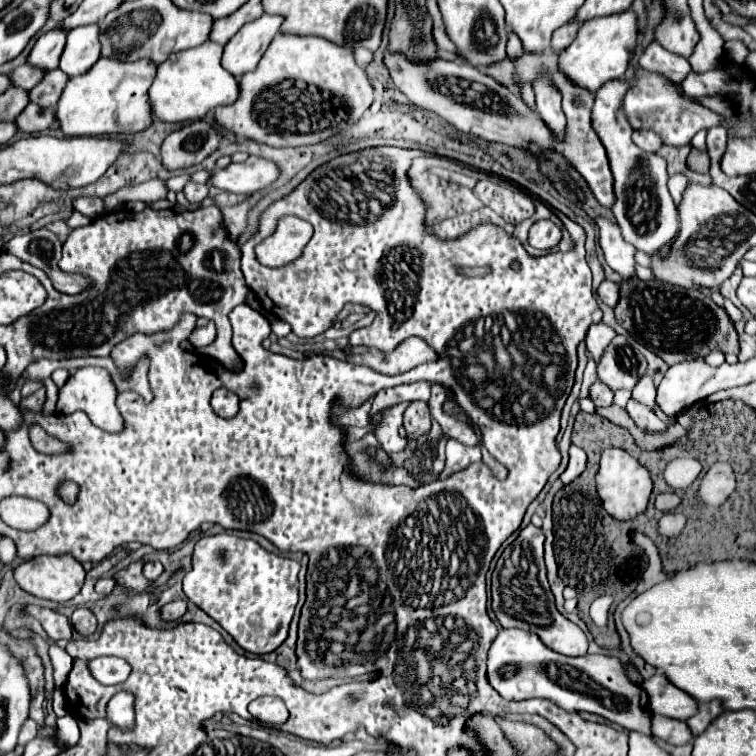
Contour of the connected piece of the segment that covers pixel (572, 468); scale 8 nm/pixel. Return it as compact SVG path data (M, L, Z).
M570 446L570 462L568 462L568 468L560 474L560 480L564 484L570 484L580 476L584 468L586 468L586 452L578 446Z

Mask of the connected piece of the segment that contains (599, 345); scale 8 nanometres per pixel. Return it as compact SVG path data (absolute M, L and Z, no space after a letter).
M604 322L590 326L588 336L586 336L586 348L588 348L590 356L594 358L594 362L598 362L602 358L602 352L608 348L608 344L614 336L616 336L616 330Z

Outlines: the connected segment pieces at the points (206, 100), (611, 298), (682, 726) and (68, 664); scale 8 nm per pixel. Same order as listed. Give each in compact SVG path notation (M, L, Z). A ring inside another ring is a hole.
M206 42L198 48L176 52L174 56L170 56L170 60L164 60L158 66L156 78L148 92L154 118L162 122L192 122L204 118L218 106L232 104L238 98L238 80L222 68L222 50L224 48L220 44Z
M604 280L600 286L598 286L598 296L604 304L608 304L610 308L614 308L618 304L618 284L616 282L610 282L610 280Z
M658 714L652 716L652 734L668 744L688 744L694 738L686 722Z
M55 644L49 648L49 656L53 665L53 677L56 688L62 688L72 669L73 659L67 652Z

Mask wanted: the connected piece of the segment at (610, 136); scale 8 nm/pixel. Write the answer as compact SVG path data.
M610 80L610 82L602 84L602 88L598 88L598 92L594 94L592 124L608 152L610 168L614 174L616 202L612 206L612 212L622 230L622 236L636 250L654 254L660 246L664 246L678 232L678 214L676 214L672 196L666 188L666 182L668 182L666 160L658 154L648 154L648 152L640 150L630 138L632 126L628 124L628 120L620 108L622 96L626 94L626 90L628 90L626 80Z

